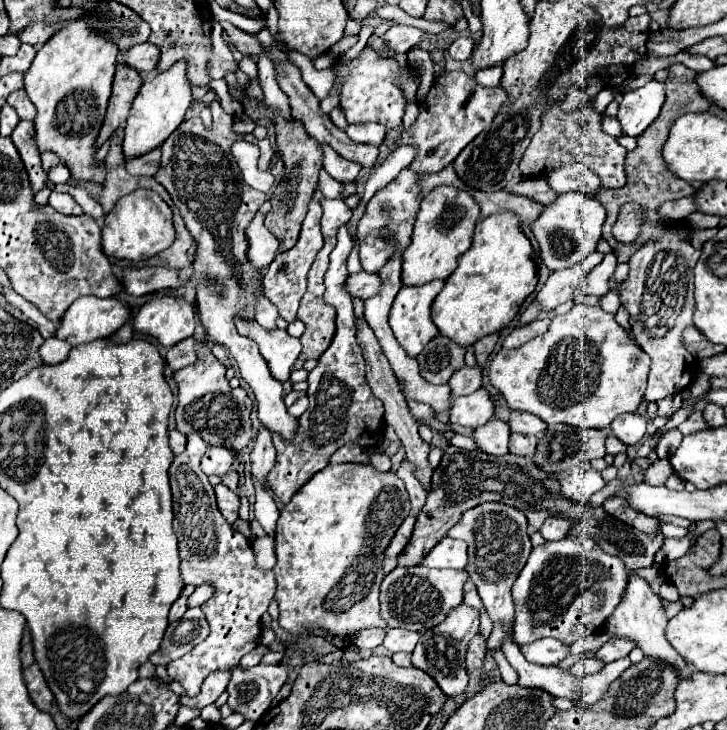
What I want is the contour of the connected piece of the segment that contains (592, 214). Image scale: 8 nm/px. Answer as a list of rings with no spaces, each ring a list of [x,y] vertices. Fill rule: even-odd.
[[[582,192],[558,194],[554,202],[546,204],[540,216],[530,224],[532,234],[540,246],[540,258],[548,270],[562,270],[578,260],[584,260],[590,252],[596,250],[596,244],[602,238],[602,226],[606,220],[606,208],[592,196]]]

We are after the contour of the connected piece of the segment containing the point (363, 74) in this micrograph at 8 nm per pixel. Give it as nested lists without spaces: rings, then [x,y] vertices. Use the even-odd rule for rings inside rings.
[[[366,46],[356,60],[342,66],[336,80],[346,78],[340,90],[340,106],[346,114],[348,124],[378,122],[378,124],[384,124],[386,128],[396,128],[402,124],[406,98],[402,90],[394,84],[394,78],[398,72],[400,72],[400,66],[396,60],[378,58],[378,54],[370,46]]]

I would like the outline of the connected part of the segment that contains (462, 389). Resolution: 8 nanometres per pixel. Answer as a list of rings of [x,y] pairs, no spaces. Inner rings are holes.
[[[464,366],[448,380],[448,384],[450,384],[450,398],[468,396],[482,386],[482,368],[480,366],[474,366],[474,368]]]

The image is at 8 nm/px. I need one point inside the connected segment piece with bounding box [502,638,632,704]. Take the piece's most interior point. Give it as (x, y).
(558, 682)

